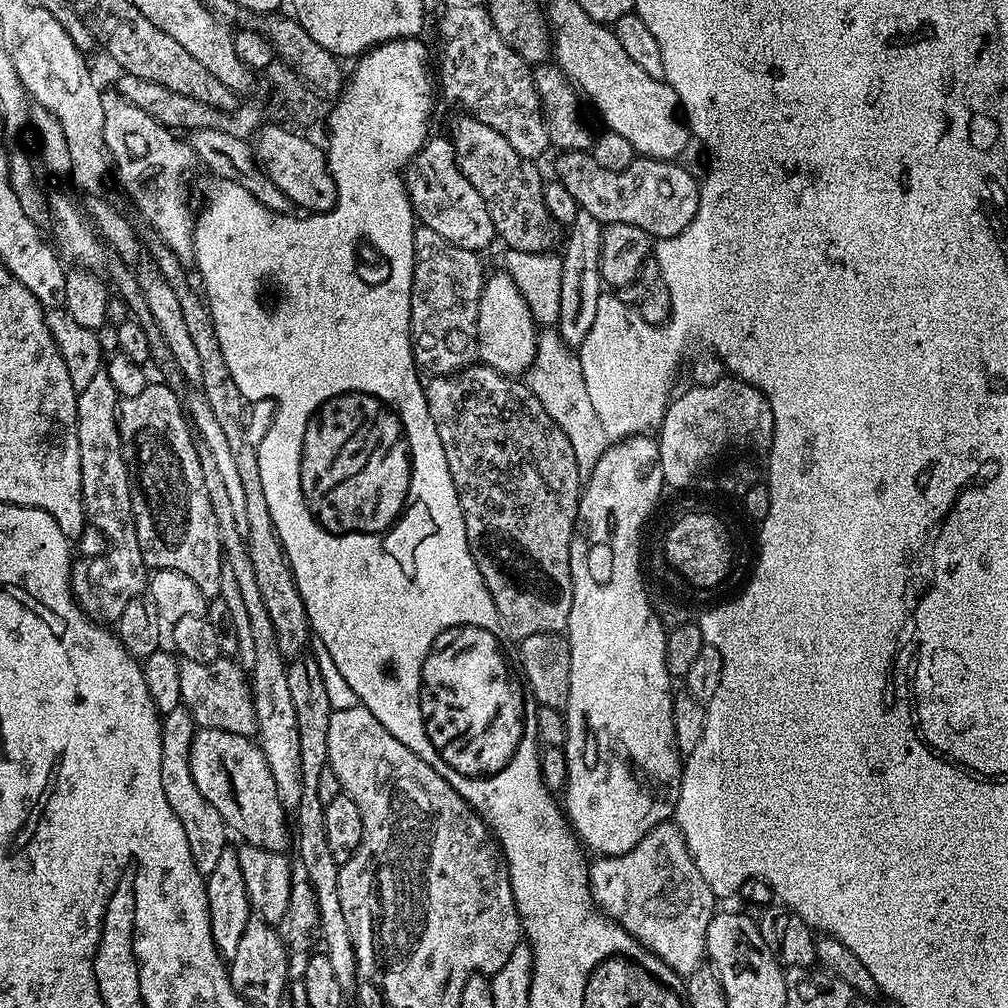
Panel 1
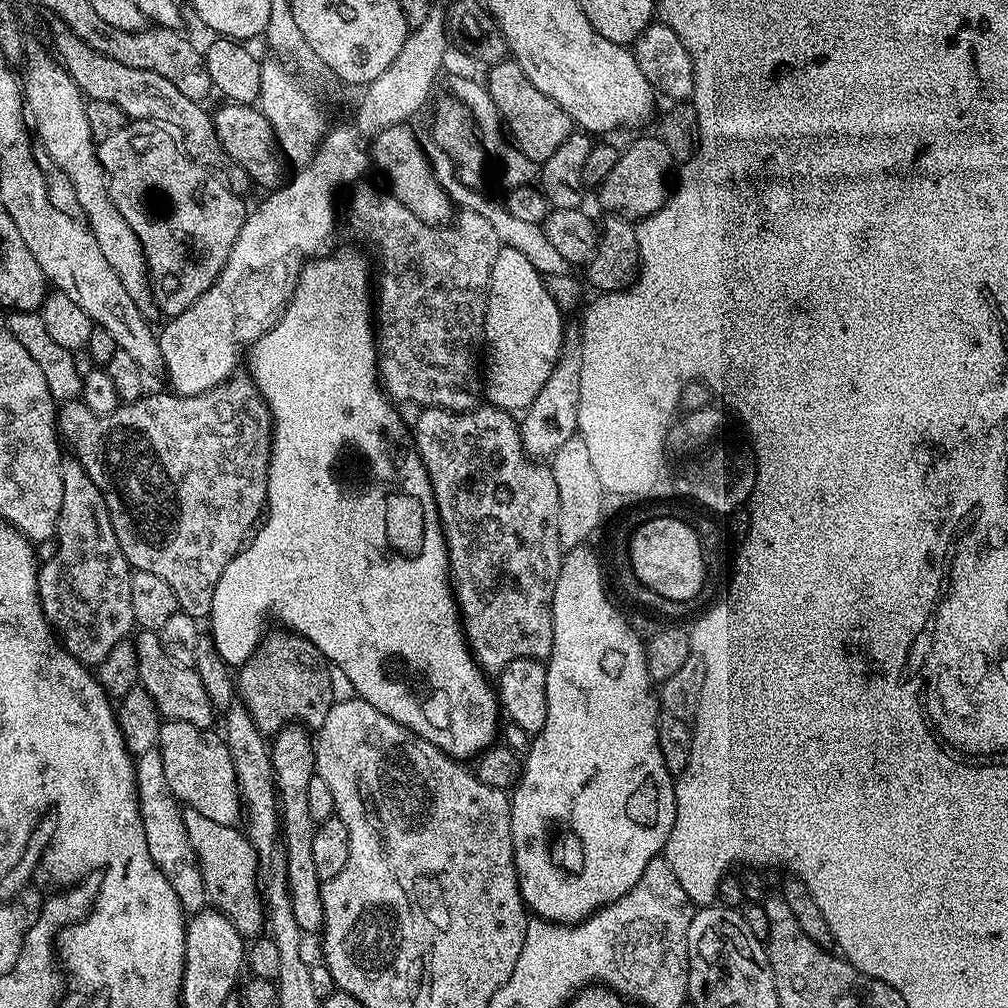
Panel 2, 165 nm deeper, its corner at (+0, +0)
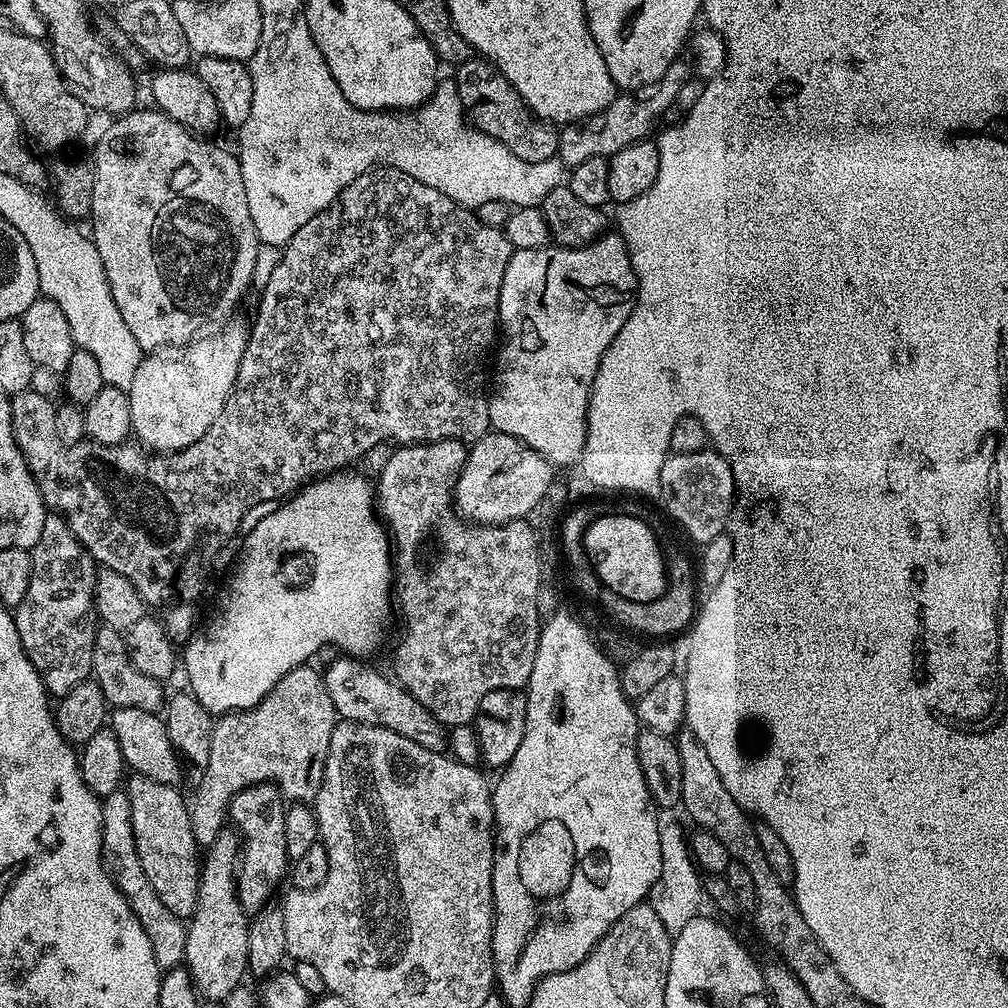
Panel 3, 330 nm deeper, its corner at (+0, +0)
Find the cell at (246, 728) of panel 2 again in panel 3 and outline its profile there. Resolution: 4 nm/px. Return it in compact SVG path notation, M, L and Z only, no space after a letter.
M235 831L215 833L214 842L207 845L202 856L200 889L196 908L186 927L183 967L192 976L197 993L208 1000L223 1002L244 980L248 969L247 934L250 916L242 907L236 891L238 861L242 855L242 840Z

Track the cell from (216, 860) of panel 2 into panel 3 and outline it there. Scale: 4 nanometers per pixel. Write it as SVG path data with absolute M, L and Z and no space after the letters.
M139 774L131 778L132 781L127 781L128 788L126 784L126 795L132 811L132 837L136 843L136 853L144 871L144 878L149 888L175 916L191 917L200 889L202 856L192 833L189 805L172 784L145 780Z

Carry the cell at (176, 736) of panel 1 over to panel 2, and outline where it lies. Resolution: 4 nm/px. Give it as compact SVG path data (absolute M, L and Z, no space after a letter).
M151 748L135 757L134 767L136 770L136 797L150 858L154 858L158 870L162 870L162 874L168 879L170 886L174 886L174 894L178 894L178 902L184 907L185 913L195 914L205 911L206 897L200 874L200 864L196 860L196 851L190 846L190 838L186 834L182 805L170 790L170 782L166 782L166 769L162 766L159 751Z

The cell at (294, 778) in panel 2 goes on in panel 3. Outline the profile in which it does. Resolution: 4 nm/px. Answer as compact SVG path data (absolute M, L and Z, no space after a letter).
M271 782L252 784L232 798L227 815L232 816L235 831L242 837L242 855L238 861L236 891L241 905L248 910L259 910L269 903L272 891L280 879L290 872L290 859L286 850L286 801L280 789Z

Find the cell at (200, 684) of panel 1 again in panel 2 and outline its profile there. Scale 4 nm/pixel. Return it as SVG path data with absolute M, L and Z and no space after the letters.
M137 631L134 643L138 654L139 687L146 689L150 694L150 698L156 703L156 711L161 717L190 722L205 730L211 729L214 709L196 669L178 666L178 662L171 660L166 650L162 650L160 637L155 631Z

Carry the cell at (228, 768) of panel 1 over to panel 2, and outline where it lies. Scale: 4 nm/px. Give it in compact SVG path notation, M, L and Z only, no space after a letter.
M165 719L160 726L158 751L166 769L166 782L170 782L170 790L181 805L198 810L198 814L219 824L236 826L242 820L242 805L234 762L228 745L214 733L190 722Z

